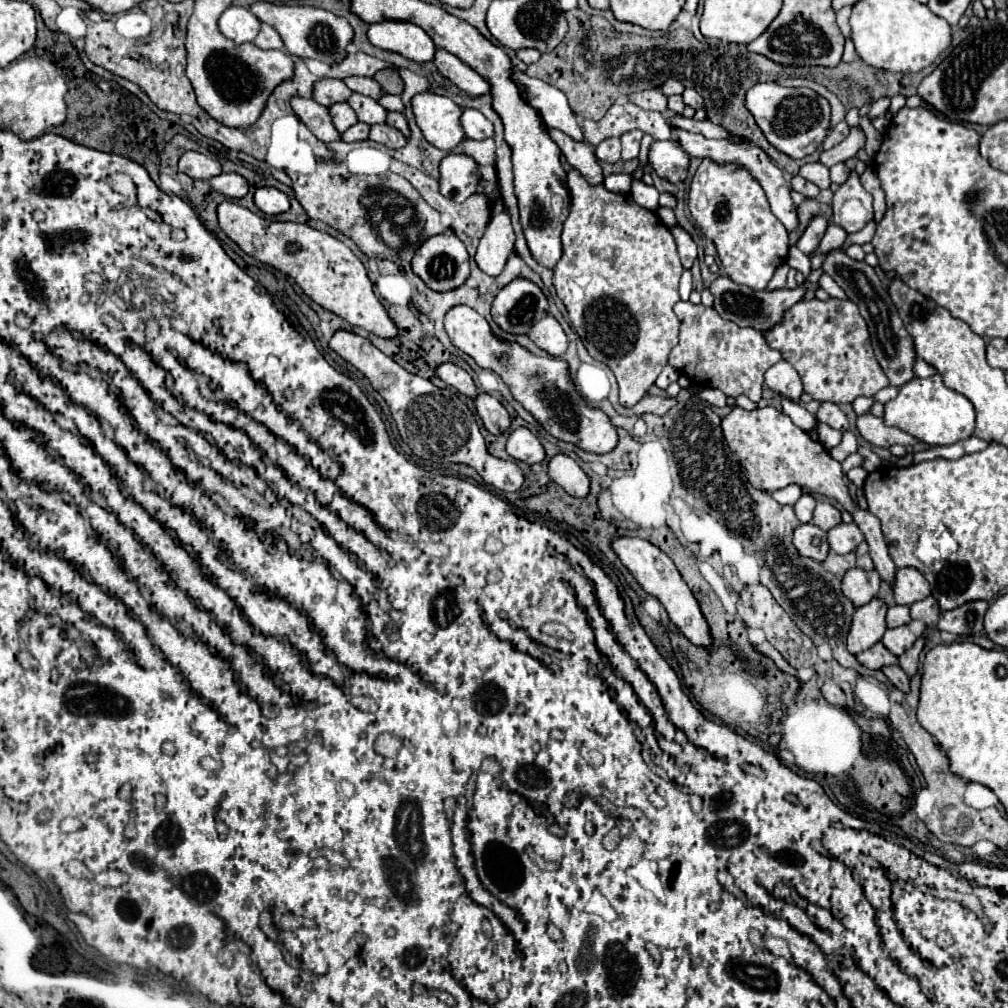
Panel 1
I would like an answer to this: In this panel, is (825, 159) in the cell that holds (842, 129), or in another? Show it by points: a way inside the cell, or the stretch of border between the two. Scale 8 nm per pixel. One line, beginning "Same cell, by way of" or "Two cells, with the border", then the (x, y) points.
Two cells, with the border (821, 149), (828, 150), (839, 145), (848, 137), (851, 128)

